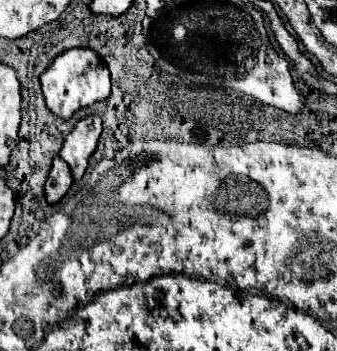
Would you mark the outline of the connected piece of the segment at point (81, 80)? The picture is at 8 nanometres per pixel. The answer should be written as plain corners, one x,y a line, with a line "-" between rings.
72,48
60,54
52,62
52,66
40,76
40,86
48,110
62,120
70,120
72,114
78,112
80,108
86,108
110,96
110,72
100,64
100,58
94,50

